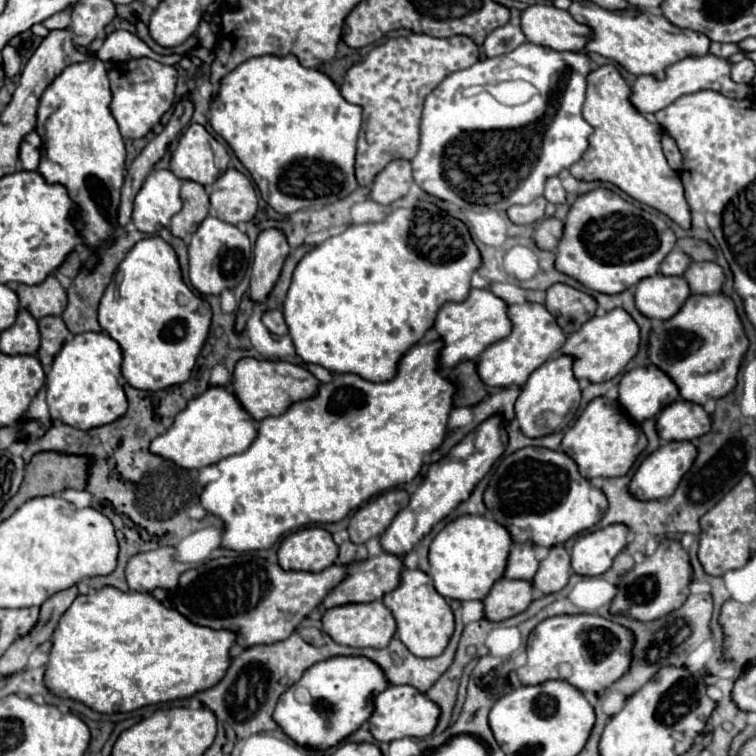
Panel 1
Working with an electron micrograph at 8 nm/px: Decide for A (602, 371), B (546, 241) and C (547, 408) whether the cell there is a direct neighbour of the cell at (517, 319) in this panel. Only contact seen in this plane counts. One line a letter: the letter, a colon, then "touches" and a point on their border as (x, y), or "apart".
A: touches (562, 345)
B: apart
C: touches (539, 365)

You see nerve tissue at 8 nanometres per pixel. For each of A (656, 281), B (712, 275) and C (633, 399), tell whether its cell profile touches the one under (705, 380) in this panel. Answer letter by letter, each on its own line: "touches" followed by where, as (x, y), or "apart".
A: touches (675, 312)
B: touches (705, 294)
C: touches (669, 377)

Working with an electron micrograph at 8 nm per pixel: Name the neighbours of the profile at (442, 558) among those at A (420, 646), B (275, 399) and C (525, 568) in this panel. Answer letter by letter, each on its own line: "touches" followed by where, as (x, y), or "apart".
A: touches (435, 587)
B: apart
C: touches (507, 560)

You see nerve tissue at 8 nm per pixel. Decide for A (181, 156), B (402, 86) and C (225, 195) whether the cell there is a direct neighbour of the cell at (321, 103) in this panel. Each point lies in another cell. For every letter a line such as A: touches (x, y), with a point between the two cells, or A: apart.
A: touches (228, 148)
B: touches (347, 100)
C: touches (252, 182)

